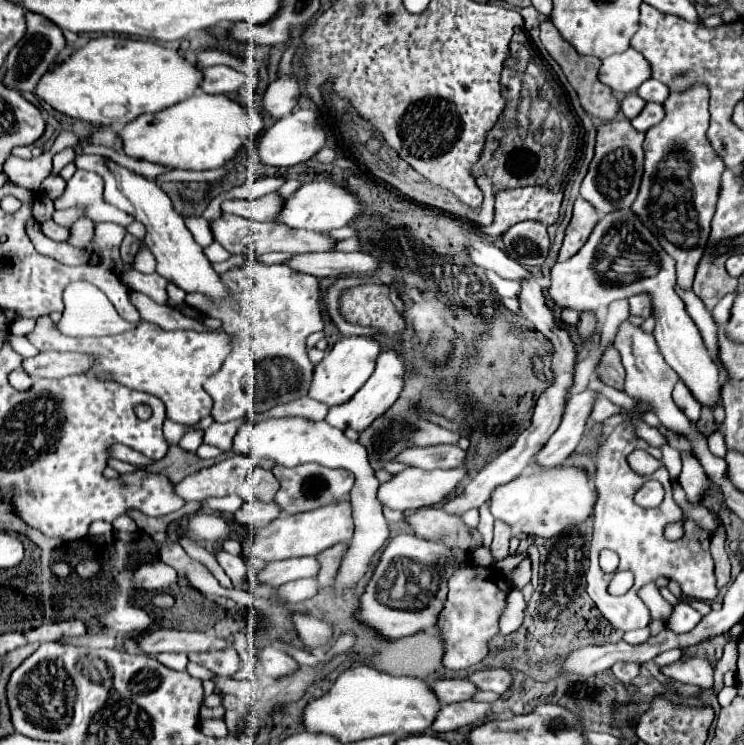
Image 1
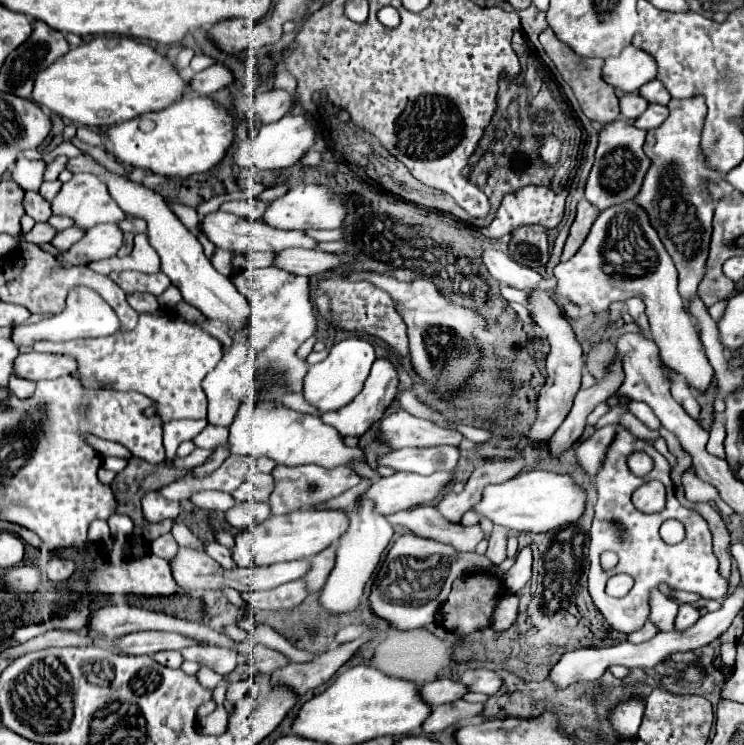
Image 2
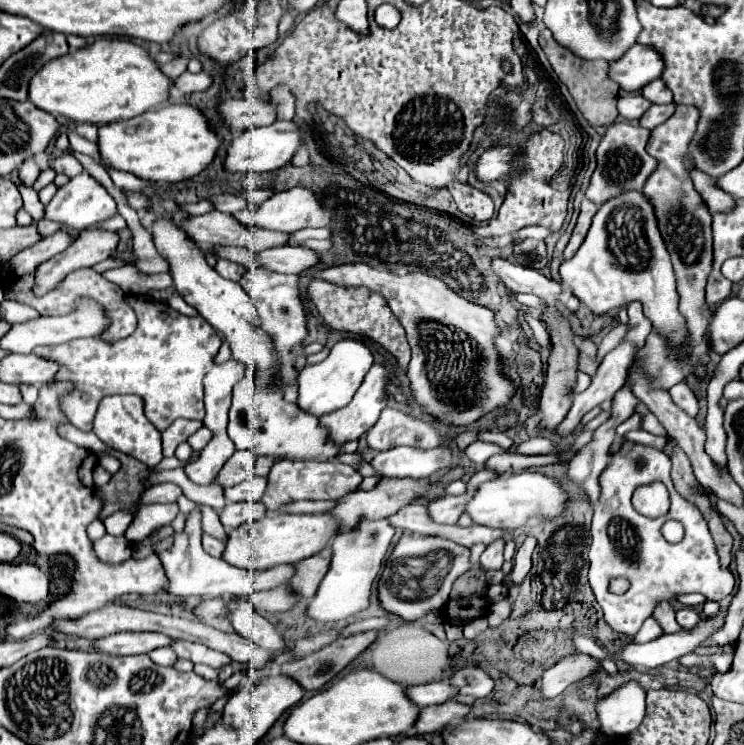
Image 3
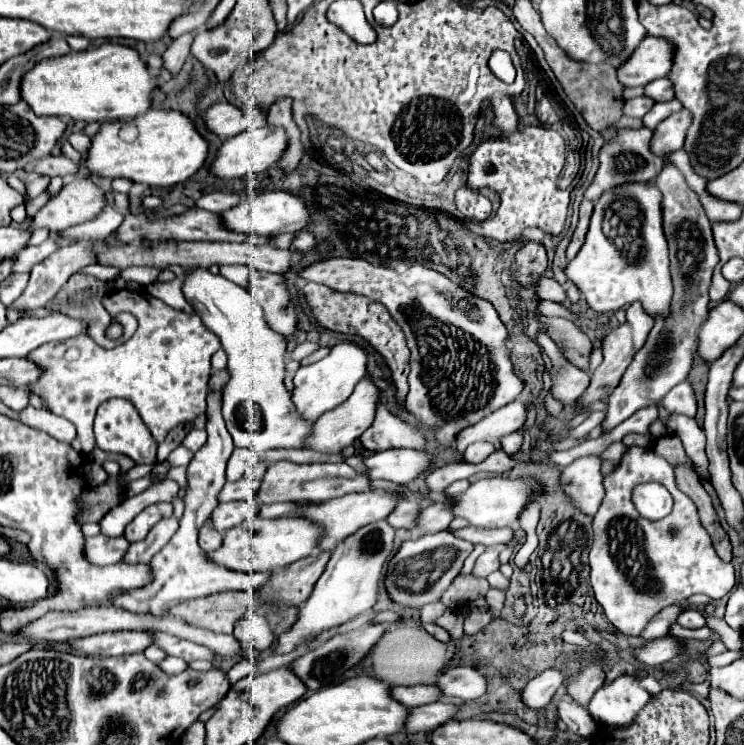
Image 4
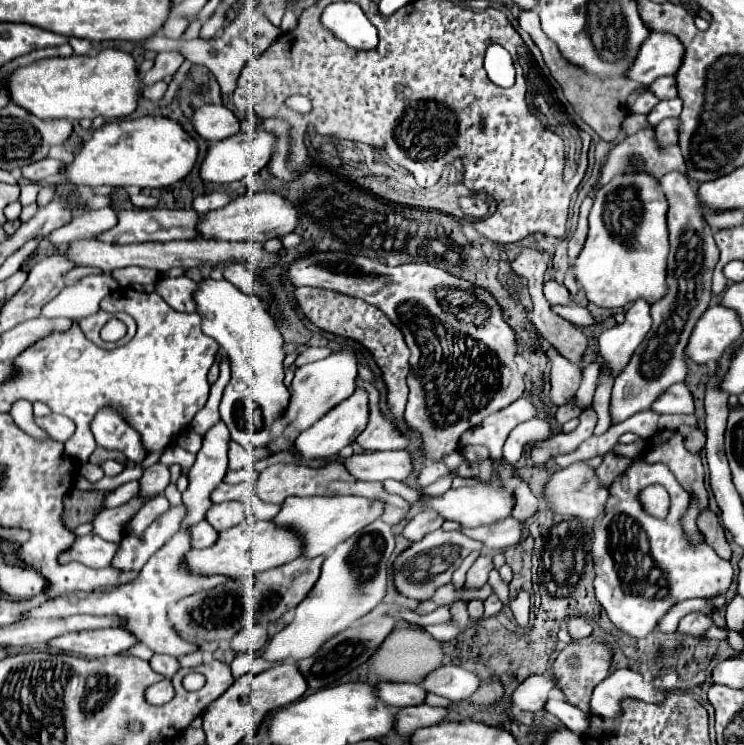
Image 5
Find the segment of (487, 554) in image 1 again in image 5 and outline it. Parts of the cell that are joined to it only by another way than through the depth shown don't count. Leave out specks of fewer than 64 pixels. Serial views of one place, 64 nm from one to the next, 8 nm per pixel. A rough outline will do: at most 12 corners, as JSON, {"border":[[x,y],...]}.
{"border":[[436,530],[394,560],[394,588],[416,602],[452,580],[482,544]]}

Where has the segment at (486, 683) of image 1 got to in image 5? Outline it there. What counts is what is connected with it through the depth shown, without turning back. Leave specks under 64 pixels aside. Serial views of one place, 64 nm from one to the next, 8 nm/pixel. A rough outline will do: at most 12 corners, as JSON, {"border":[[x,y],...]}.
{"border":[[442,666],[422,686],[460,702],[480,688],[462,666]]}

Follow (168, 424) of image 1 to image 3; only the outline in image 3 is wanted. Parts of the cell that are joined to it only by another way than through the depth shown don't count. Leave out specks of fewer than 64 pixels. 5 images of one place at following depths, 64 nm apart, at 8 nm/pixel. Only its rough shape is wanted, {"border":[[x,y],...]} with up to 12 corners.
{"border":[[176,420],[162,433],[163,456],[174,456],[180,442],[204,424]]}

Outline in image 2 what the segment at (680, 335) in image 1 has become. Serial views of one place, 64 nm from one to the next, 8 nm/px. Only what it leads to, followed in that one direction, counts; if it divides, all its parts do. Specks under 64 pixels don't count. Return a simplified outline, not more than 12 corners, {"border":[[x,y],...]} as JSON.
{"border":[[634,202],[604,210],[554,292],[606,312],[646,302],[690,388],[714,382],[678,276]]}

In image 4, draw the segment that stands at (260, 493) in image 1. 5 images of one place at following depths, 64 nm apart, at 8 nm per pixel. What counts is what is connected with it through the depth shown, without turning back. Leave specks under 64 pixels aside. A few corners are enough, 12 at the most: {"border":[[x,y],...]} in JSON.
{"border":[[260,480],[226,482],[218,502],[256,500]]}

